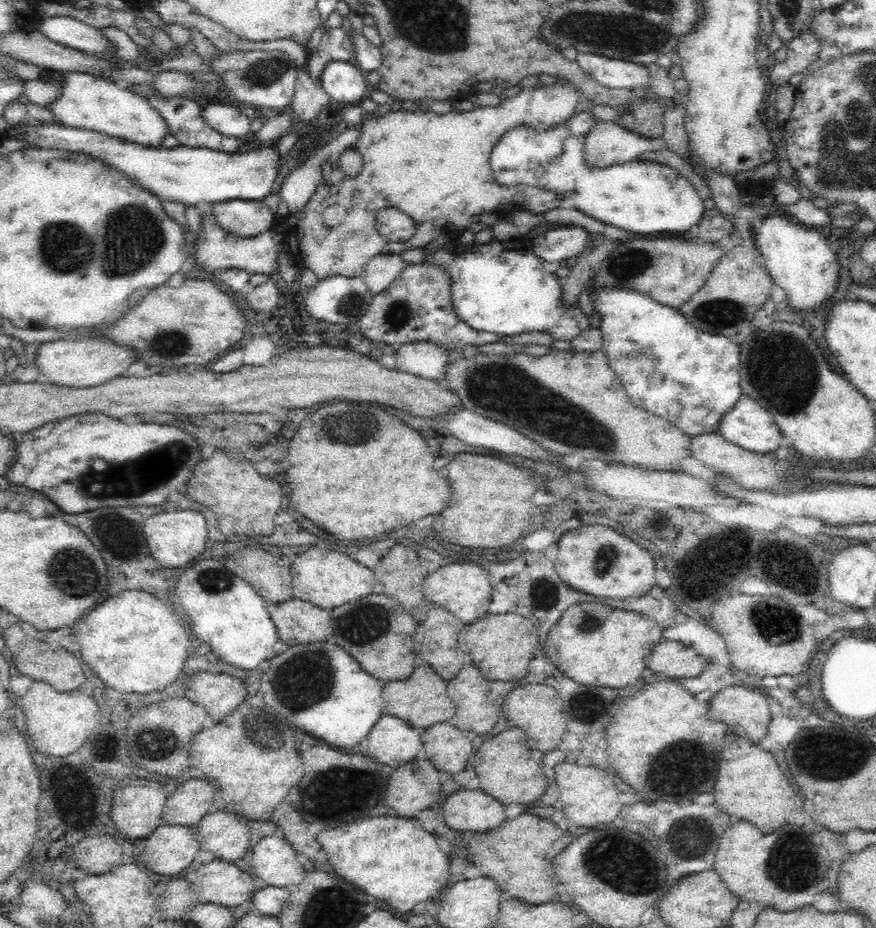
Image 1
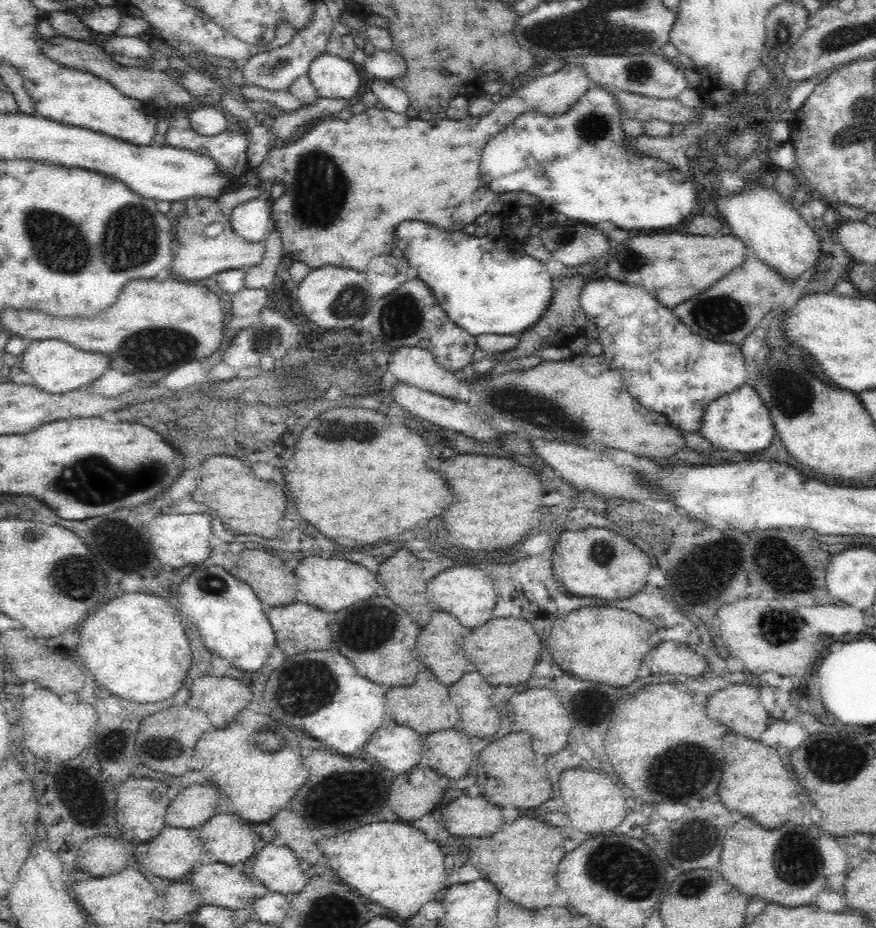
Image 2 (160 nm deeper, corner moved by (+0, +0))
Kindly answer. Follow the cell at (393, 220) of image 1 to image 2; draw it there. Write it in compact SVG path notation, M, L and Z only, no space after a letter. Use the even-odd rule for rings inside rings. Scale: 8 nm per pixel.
M408 220L408 222L401 222L397 226L394 242L395 247L400 249L403 254L402 259L416 271L416 277L420 278L420 281L428 285L428 288L432 291L432 295L439 303L438 305L444 309L444 313L450 317L450 320L454 324L458 325L461 329L466 330L466 332L474 337L479 334L501 334L503 336L522 333L544 314L544 310L548 308L548 305L550 305L550 302L552 301L552 287L555 285L555 279L544 270L544 263L535 260L532 256L524 252L524 250L520 248L520 242L516 241L516 239L504 239L502 235L497 233L484 237L470 236L470 234L464 234L463 231L444 230L444 228L434 226L429 222L414 222L413 220Z

